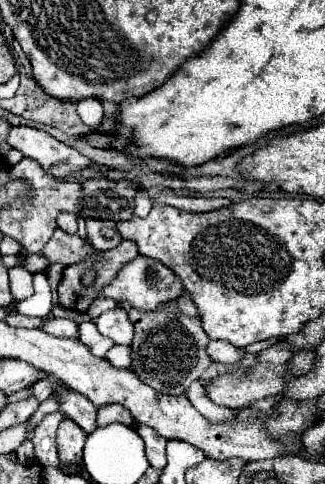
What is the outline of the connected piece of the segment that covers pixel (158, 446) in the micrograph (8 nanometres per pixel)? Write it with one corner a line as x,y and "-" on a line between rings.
137,426
139,436
145,442
145,452
149,458
149,464
153,468
163,468
165,466
165,438
159,438
159,434
155,430
151,430
151,426

